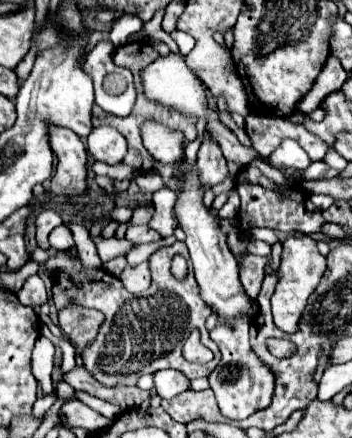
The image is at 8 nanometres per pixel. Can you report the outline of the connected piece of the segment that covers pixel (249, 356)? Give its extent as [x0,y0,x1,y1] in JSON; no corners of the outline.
[208,317,274,421]

